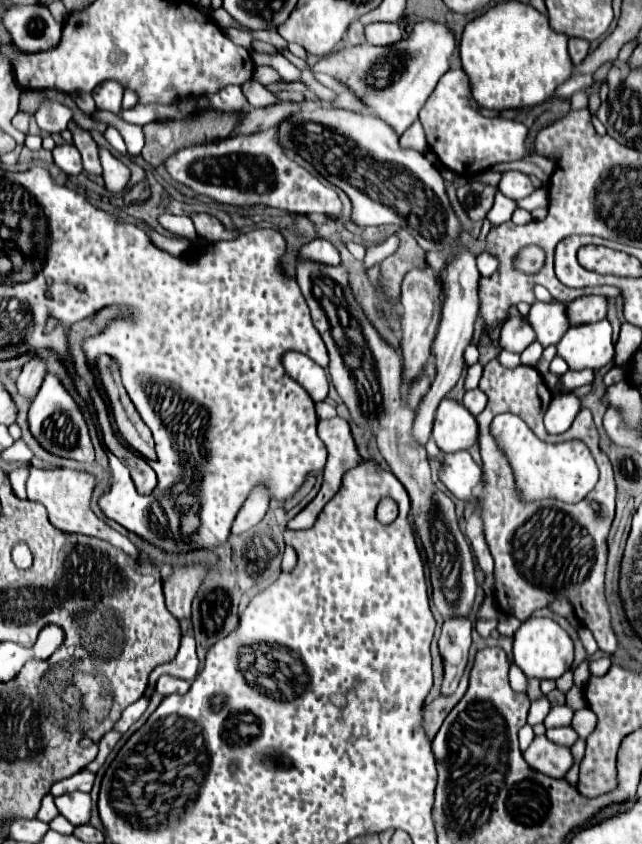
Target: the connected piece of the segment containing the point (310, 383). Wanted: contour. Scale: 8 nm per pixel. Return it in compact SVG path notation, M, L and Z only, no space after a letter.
M289 351L284 354L282 363L289 377L295 379L313 401L325 401L329 393L329 381L325 369L302 353Z

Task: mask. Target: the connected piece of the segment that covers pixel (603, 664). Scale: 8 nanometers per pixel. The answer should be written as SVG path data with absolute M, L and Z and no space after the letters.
M607 656L596 661L592 661L589 665L590 673L593 676L601 677L607 673L611 667L611 659Z

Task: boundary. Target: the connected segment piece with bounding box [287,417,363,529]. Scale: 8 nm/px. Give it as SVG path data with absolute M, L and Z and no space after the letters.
M333 417L333 419L319 421L319 437L321 437L321 441L325 443L325 447L327 447L327 451L329 451L329 459L327 459L327 465L325 465L325 481L323 481L321 491L317 493L317 497L315 497L305 509L301 509L299 515L295 515L295 517L287 523L287 529L309 529L309 527L315 523L319 511L321 511L321 509L333 499L333 495L339 491L343 475L345 475L349 469L353 469L353 467L357 467L357 465L363 463L363 457L359 455L359 451L357 451L357 447L355 447L355 439L353 439L351 429L349 429L349 423L347 423L345 419Z

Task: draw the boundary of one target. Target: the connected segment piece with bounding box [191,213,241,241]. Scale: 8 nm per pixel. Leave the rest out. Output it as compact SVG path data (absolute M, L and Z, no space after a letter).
M191 213L191 221L197 227L197 235L207 239L207 241L209 239L211 241L217 241L217 239L235 239L235 237L241 235L237 229L233 229L233 231L225 229L225 225L217 217L207 215L207 213Z

